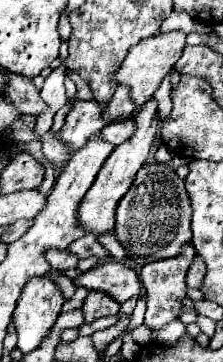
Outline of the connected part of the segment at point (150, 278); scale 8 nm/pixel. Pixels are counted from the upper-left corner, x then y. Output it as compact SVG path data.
M186 243L176 257L148 263L148 265L144 265L144 269L140 271L140 279L142 279L142 285L144 285L144 289L146 289L146 325L148 325L150 329L160 329L160 327L164 327L166 323L170 323L170 321L174 321L174 319L180 317L182 299L186 297L184 277L186 277L186 271L188 271L188 267L190 267L190 259L194 257L194 253L196 253L196 251L194 251L192 243Z

